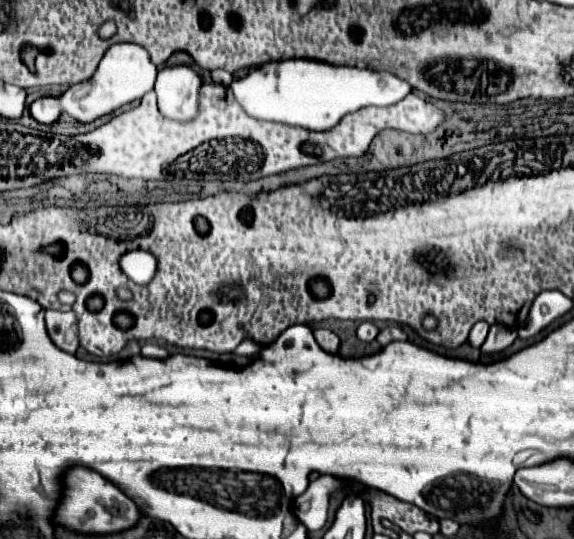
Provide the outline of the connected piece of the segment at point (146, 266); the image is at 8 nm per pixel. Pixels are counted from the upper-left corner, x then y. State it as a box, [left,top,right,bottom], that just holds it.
[120,251,156,285]

